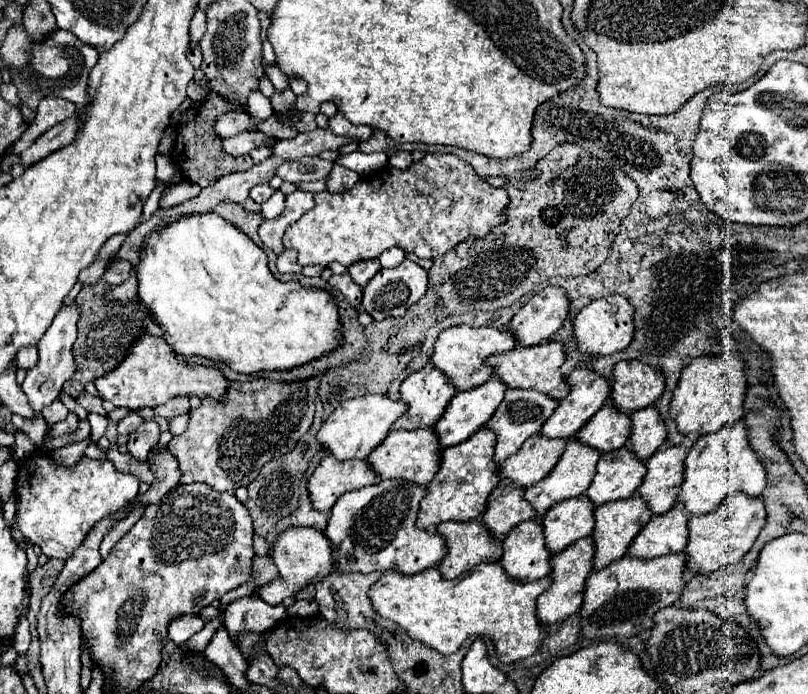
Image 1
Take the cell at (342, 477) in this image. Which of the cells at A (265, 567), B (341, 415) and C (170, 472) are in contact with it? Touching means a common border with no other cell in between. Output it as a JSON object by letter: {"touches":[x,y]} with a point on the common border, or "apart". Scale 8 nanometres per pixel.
{"A":"apart","B":{"touches":[347,459]},"C":"apart"}

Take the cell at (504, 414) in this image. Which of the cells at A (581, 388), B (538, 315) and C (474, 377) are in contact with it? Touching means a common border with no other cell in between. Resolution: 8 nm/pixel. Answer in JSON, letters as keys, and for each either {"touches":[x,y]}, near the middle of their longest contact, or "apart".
{"A":{"touches":[549,417]},"B":"apart","C":"apart"}

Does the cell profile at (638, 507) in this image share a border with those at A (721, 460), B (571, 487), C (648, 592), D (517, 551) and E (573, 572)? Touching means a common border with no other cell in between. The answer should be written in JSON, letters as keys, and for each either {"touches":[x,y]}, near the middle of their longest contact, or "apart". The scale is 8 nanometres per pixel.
{"A":"apart","B":"apart","C":{"touches":[609,563]},"D":"apart","E":{"touches":[594,551]}}

